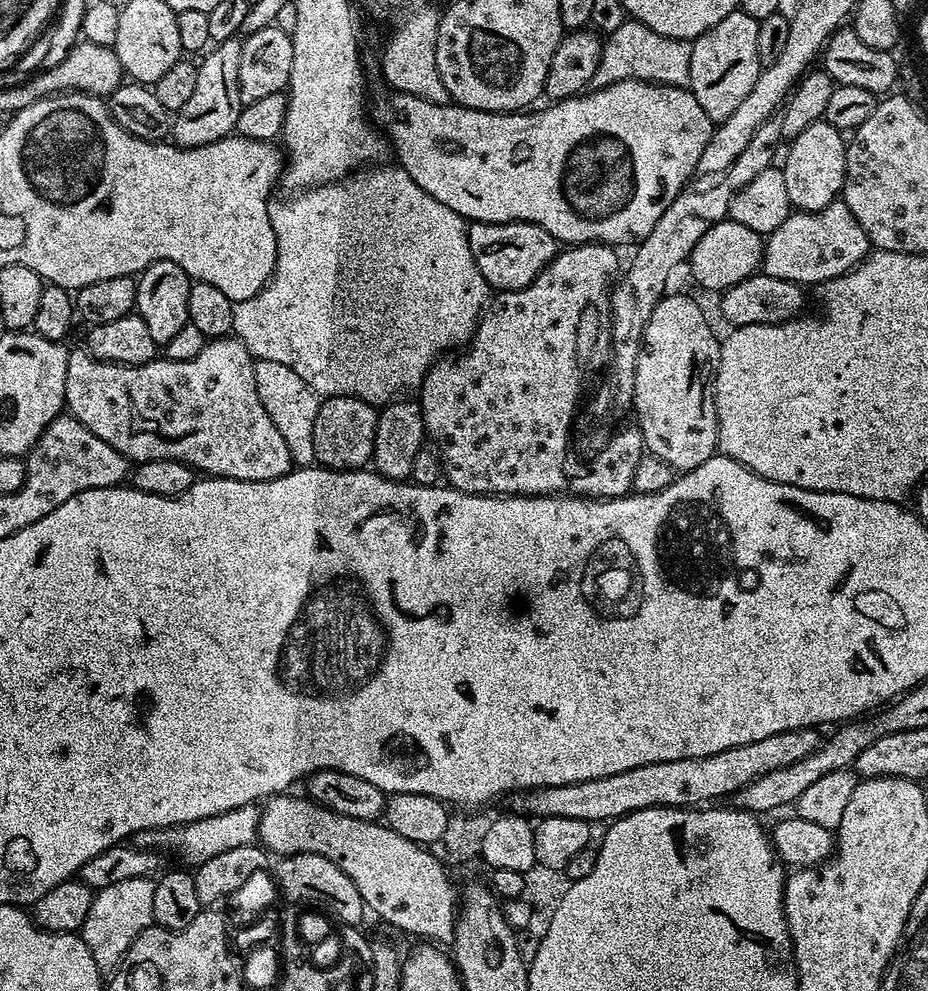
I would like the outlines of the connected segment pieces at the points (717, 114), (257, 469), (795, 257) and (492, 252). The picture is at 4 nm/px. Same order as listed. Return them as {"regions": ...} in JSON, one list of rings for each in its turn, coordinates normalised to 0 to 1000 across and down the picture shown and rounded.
{"regions":[[[[800,11],[788,12],[765,30],[761,30],[746,43],[744,77],[740,88],[752,99],[752,107],[769,123],[787,119],[792,109],[808,95],[813,83],[817,83],[820,63],[817,59],[818,20]]],[[[228,341],[221,346],[213,361],[192,365],[169,361],[156,367],[115,367],[102,363],[94,350],[78,351],[71,365],[72,415],[93,430],[110,446],[123,450],[127,458],[138,465],[152,468],[163,464],[186,464],[204,468],[212,477],[227,482],[252,482],[265,486],[287,486],[304,482],[315,475],[317,467],[313,454],[291,426],[287,410],[278,402],[278,390],[274,390],[274,361],[260,343]]],[[[908,200],[894,204],[885,214],[855,212],[838,232],[827,235],[823,243],[822,277],[843,281],[863,289],[886,289],[891,283],[925,269],[935,258],[938,247],[933,232],[925,228],[925,220],[916,216]]],[[[551,222],[544,226],[504,226],[504,243],[506,256],[511,256],[511,264],[524,281],[527,292],[534,295],[553,295],[563,293],[588,272],[588,268],[601,257],[601,244],[584,228]]]]}

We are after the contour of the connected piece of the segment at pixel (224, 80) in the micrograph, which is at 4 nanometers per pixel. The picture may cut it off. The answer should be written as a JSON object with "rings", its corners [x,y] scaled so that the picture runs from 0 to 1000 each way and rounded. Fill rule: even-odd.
{"rings":[[[251,38],[234,44],[221,51],[218,60],[213,65],[213,83],[209,95],[200,102],[200,107],[189,114],[185,122],[184,140],[196,149],[222,147],[226,143],[235,143],[241,137],[251,136],[261,108],[256,83],[256,67],[261,63],[260,41]]]}

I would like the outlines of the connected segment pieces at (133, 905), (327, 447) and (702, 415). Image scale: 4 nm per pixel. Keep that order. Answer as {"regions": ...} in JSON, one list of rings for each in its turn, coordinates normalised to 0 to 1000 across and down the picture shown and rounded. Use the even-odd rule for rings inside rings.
{"regions":[[[[154,884],[136,886],[136,890],[123,890],[123,894],[114,894],[100,903],[97,922],[93,922],[93,930],[84,942],[91,948],[93,955],[97,955],[97,963],[108,978],[128,977],[129,970],[140,959],[144,947],[165,935],[167,897],[168,888]]],[[[355,400],[338,422],[339,467],[351,472],[388,474],[400,465],[406,413],[380,400]]],[[[717,297],[709,309],[705,309],[705,317],[700,317],[685,370],[680,411],[685,412],[683,428],[692,438],[695,453],[702,459],[713,462],[713,466],[723,470],[725,477],[736,478],[756,470],[756,466],[774,456],[769,384],[776,364],[777,344],[774,339],[772,343],[752,304],[741,299],[724,298]]]]}

